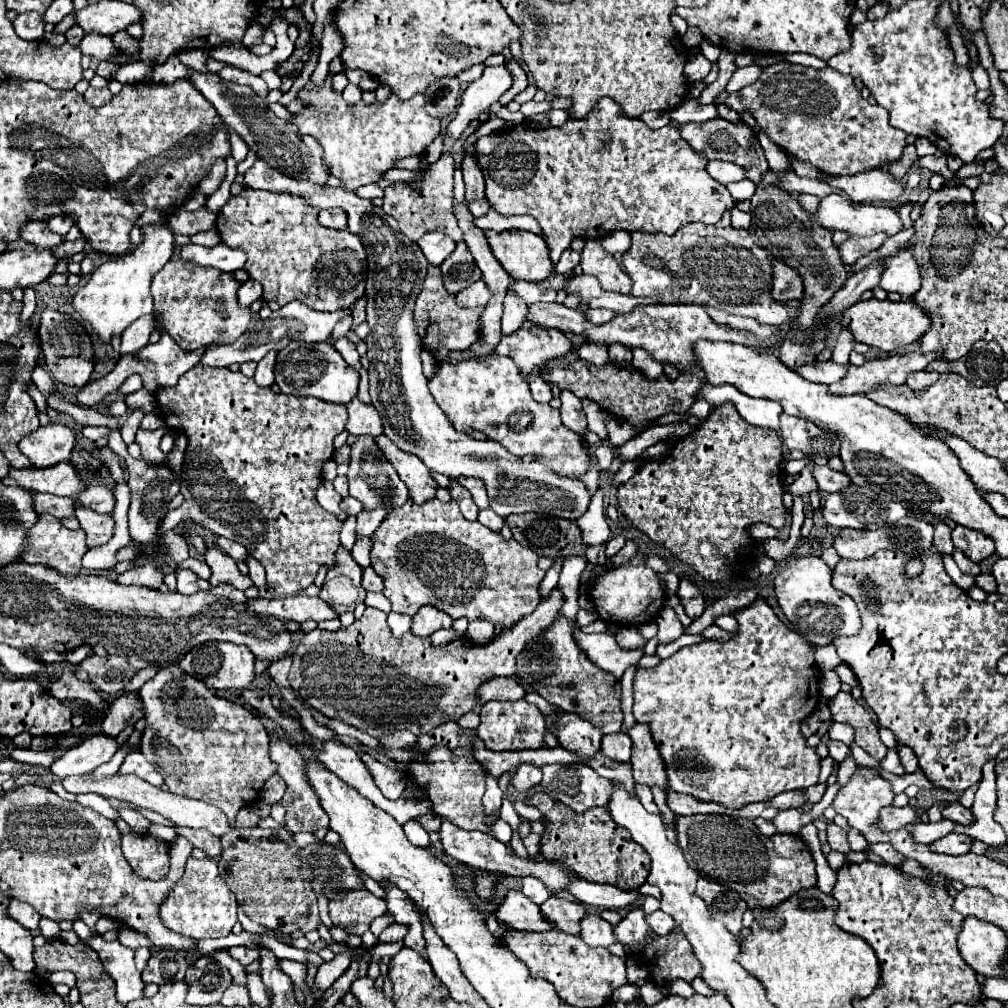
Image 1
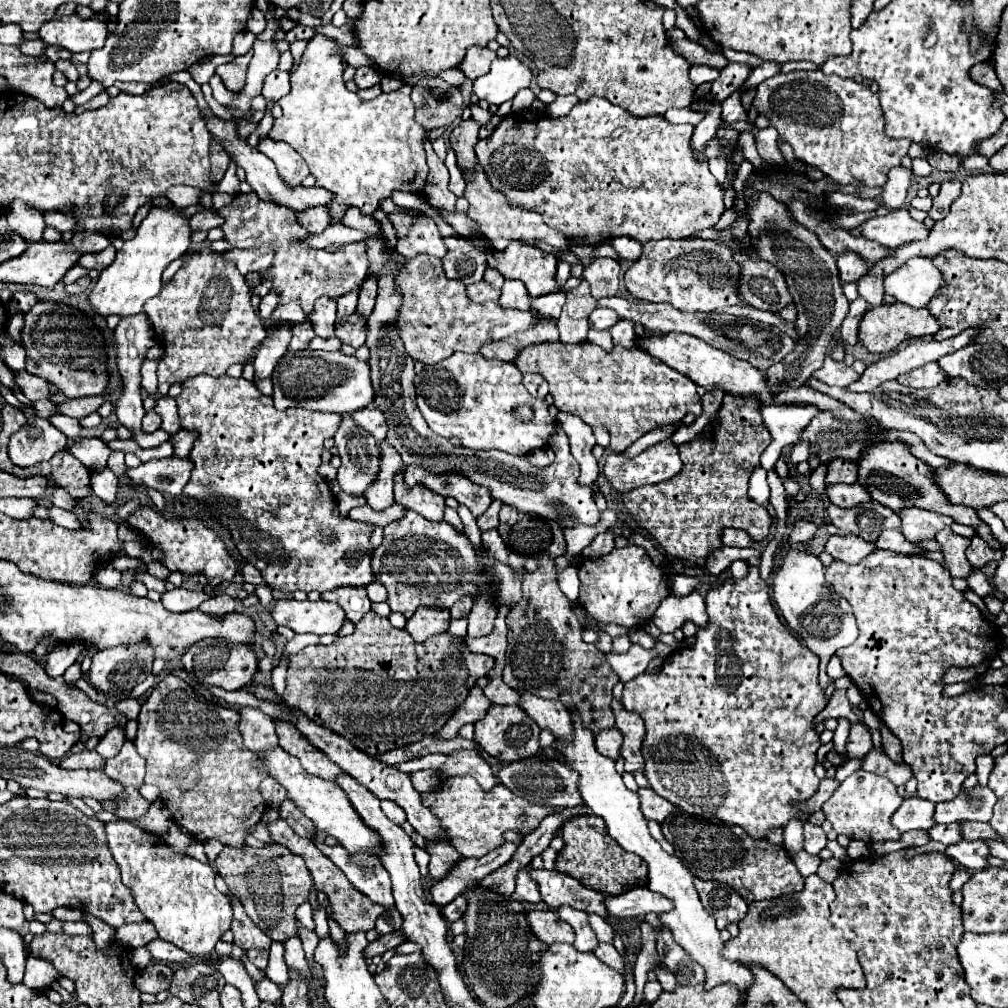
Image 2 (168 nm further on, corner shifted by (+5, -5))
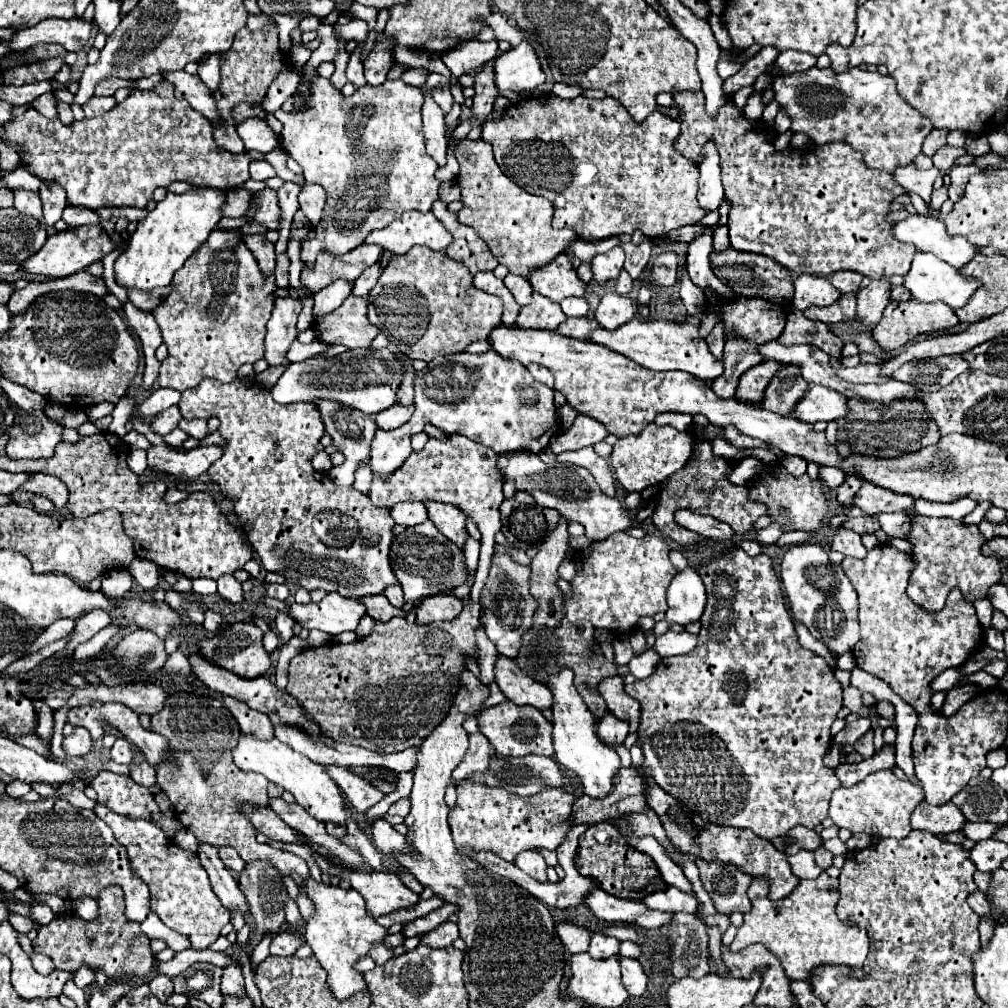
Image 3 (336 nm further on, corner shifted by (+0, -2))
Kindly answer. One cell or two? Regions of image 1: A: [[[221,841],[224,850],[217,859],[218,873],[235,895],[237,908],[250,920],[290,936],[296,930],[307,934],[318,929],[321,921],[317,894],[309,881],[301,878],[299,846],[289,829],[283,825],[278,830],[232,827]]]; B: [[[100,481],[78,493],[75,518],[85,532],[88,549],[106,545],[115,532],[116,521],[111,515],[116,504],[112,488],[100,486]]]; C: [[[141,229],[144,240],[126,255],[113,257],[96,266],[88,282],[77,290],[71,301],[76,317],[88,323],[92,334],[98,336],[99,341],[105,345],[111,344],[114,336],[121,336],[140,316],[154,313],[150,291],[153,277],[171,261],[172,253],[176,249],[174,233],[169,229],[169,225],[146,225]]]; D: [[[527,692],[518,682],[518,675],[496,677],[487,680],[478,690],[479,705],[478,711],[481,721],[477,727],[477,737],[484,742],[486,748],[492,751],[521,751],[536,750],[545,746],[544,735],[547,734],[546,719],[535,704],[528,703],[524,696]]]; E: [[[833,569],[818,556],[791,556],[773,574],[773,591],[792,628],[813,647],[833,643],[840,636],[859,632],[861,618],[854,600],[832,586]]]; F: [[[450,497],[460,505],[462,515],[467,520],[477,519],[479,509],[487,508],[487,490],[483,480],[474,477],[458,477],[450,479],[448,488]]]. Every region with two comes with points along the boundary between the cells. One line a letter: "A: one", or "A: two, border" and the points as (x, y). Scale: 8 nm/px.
A: one
B: two, border (79, 505), (85, 505), (95, 511), (110, 515)
C: one
D: two, border (523, 698), (485, 701), (480, 706)
E: one
F: two, border (456, 480), (469, 492), (478, 509)

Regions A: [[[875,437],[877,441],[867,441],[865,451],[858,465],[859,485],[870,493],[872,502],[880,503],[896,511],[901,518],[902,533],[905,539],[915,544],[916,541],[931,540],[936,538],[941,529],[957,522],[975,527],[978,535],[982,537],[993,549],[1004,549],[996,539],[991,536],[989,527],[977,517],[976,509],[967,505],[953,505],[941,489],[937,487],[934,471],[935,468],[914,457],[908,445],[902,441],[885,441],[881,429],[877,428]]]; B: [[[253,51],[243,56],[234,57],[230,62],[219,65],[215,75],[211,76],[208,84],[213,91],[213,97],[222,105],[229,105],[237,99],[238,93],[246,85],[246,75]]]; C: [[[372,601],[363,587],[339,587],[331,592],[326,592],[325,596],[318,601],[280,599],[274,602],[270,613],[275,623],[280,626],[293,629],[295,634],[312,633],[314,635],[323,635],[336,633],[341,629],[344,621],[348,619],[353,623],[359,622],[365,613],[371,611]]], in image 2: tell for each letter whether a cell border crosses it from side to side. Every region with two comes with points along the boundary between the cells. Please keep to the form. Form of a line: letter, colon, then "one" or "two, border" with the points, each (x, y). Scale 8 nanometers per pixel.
A: two, border (897, 512), (901, 508), (912, 506), (946, 514), (953, 521)
B: two, border (215, 75), (222, 80), (228, 90), (237, 94)
C: two, border (324, 596), (326, 599), (336, 602), (344, 610), (346, 618)

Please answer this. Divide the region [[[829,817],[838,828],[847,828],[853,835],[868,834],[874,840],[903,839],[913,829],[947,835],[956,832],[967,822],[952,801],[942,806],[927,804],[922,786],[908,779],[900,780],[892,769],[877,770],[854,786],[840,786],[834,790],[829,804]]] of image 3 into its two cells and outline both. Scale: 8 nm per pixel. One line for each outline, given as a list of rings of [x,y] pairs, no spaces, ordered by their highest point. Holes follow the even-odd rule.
[[[892,769],[877,770],[854,786],[840,786],[834,790],[829,804],[829,817],[838,828],[847,828],[853,835],[868,834],[874,840],[903,839],[913,830],[910,825],[913,808],[923,801],[925,794],[918,782],[900,780]]]
[[[926,801],[920,802],[913,808],[910,815],[910,825],[912,829],[930,832],[930,834],[948,834],[956,832],[967,822],[951,802],[946,802],[942,806],[933,806]]]

